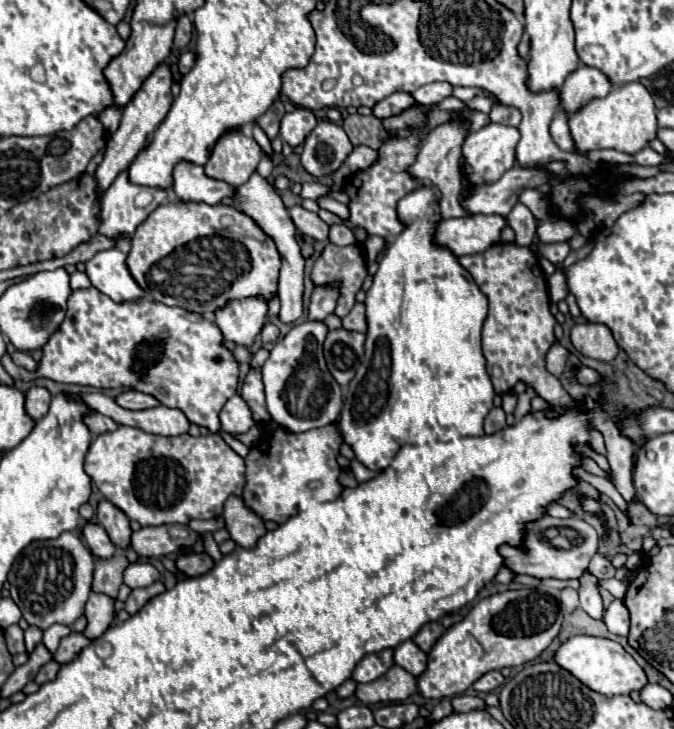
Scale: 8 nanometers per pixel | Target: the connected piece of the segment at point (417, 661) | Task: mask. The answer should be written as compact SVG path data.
M414 641L400 643L394 651L394 661L414 677L420 677L426 669L426 653Z

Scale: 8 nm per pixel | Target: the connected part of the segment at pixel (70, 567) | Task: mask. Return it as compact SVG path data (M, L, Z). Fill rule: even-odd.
M70 531L50 541L34 541L20 553L20 571L12 577L10 597L20 607L28 625L46 631L54 623L72 625L82 613L90 595L94 559L84 543Z

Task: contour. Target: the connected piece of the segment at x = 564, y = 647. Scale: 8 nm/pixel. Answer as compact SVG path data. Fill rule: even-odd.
M576 635L576 637L572 637L560 645L554 661L560 667L564 667L566 671L570 671L574 677L578 677L592 691L608 695L608 697L630 695L632 691L640 691L648 683L644 669L634 661L634 657L630 653L626 653L620 643L610 641L610 639Z

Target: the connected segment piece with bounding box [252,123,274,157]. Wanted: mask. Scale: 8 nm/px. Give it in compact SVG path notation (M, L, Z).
M254 123L252 137L254 137L254 139L256 139L256 143L262 147L262 151L264 151L264 153L268 153L270 157L274 157L274 151L272 151L272 147L270 147L270 139L266 137L266 133L260 129L260 125L258 125L258 123Z

